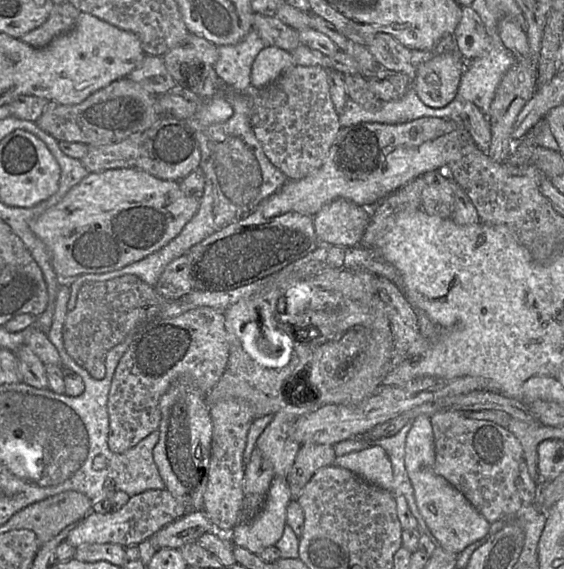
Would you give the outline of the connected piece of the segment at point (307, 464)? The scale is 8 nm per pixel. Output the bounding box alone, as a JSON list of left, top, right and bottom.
[286,445,336,500]

